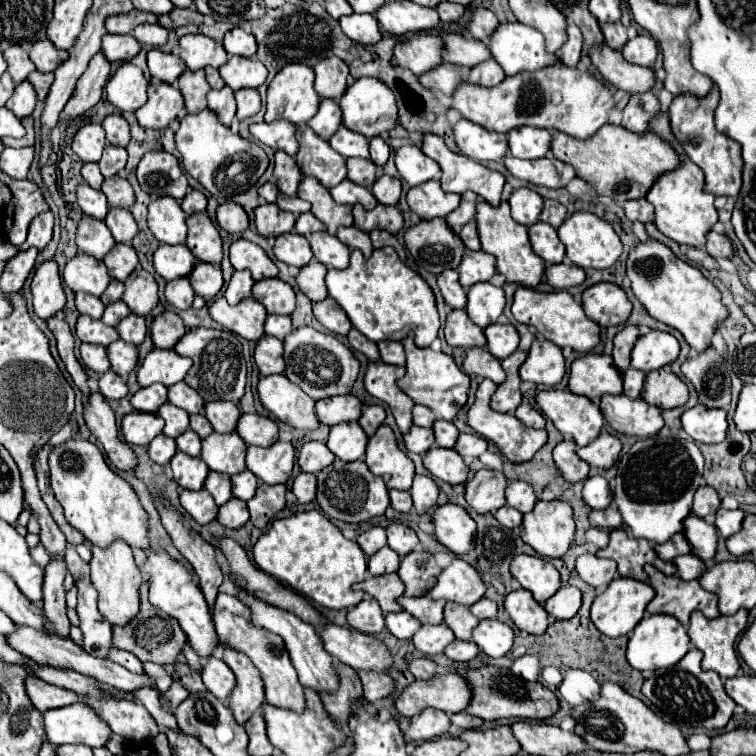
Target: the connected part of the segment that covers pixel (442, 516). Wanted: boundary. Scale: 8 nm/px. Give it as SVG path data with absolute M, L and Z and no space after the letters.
M457 504L437 506L433 512L435 536L437 540L455 554L465 554L473 548L475 522L473 518Z

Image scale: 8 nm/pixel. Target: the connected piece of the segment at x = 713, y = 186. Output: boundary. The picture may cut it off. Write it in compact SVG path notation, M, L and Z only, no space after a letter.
M717 86L705 98L697 98L693 94L675 96L669 106L669 122L671 122L671 130L673 130L675 138L683 146L685 154L703 170L705 192L709 192L713 196L737 196L741 190L741 170L743 170L741 148L735 140L731 140L715 130L713 112L715 112L717 104L719 104Z

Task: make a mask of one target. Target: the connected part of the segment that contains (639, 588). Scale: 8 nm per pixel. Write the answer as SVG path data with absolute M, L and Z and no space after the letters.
M619 578L613 580L595 600L591 606L591 620L597 626L597 630L609 638L617 638L617 636L625 636L629 634L639 620L643 618L645 606L653 600L655 592L647 582L637 582L633 578Z

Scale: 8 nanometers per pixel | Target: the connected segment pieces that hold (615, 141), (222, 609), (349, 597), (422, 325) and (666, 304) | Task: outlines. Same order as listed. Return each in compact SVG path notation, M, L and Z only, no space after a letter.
M605 124L601 126L591 138L577 140L573 136L553 132L551 140L551 154L561 162L575 168L577 176L585 182L593 184L595 192L601 196L611 196L619 204L633 198L643 198L657 176L669 172L671 168L679 166L679 158L675 150L655 134L633 134L623 126Z
M219 594L217 602L215 602L215 610L213 610L213 622L215 622L217 636L219 636L219 644L243 652L253 662L253 666L259 668L269 704L279 706L279 708L287 708L293 712L301 712L305 708L303 686L297 680L297 672L295 672L295 668L289 660L289 654L283 646L283 638L253 624L249 606L245 602L241 602L237 596Z
M309 510L289 518L277 518L253 546L255 564L281 584L293 588L315 604L341 610L351 609L363 599L363 591L353 591L353 584L365 580L367 560L357 542L347 540L341 530L321 512Z
M391 246L375 250L371 258L353 250L351 264L345 270L329 270L325 282L329 296L347 312L351 324L369 340L403 340L409 330L415 330L415 344L425 348L437 338L439 314L435 296L427 282L407 268Z
M657 240L637 244L629 252L627 278L631 280L635 298L643 304L647 314L679 330L695 352L703 352L707 346L711 346L711 336L729 316L721 302L721 292L713 286L713 282L709 282L699 268L679 260L665 244Z

